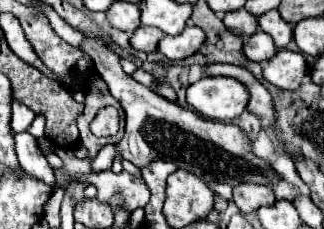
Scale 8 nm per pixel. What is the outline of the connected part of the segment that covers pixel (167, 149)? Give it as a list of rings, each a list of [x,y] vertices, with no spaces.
[[[85,35],[81,49],[93,59],[95,71],[109,85],[111,95],[121,103],[125,111],[125,135],[119,143],[101,148],[92,162],[94,172],[111,169],[114,156],[121,151],[123,159],[131,161],[135,167],[143,169],[153,161],[173,161],[177,167],[195,173],[203,181],[219,181],[219,183],[261,183],[271,185],[279,179],[279,175],[259,157],[253,155],[251,143],[247,135],[233,123],[217,123],[199,117],[197,113],[183,109],[163,97],[159,97],[149,87],[133,81],[123,73],[119,65],[119,57],[107,47],[105,41],[95,35]]]

